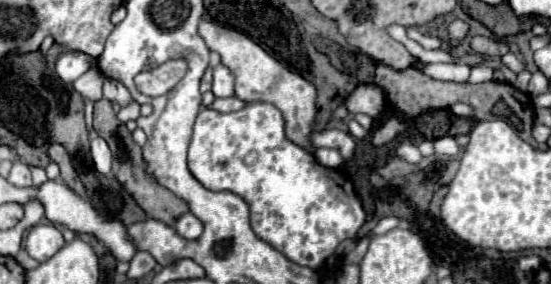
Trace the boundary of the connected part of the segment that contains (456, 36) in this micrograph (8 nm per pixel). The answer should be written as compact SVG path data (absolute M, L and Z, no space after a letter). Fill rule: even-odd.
M456 19L456 21L452 21L450 23L450 37L452 37L452 41L454 43L458 43L458 41L462 41L462 37L466 35L466 31L468 31L468 25L464 23L464 21L460 21L460 19Z

